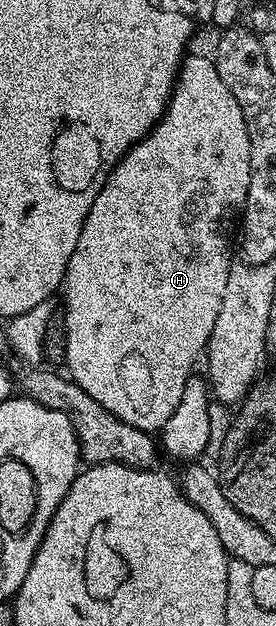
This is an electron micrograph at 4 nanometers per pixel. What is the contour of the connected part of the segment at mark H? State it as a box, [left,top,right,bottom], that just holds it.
[60,55,249,434]

